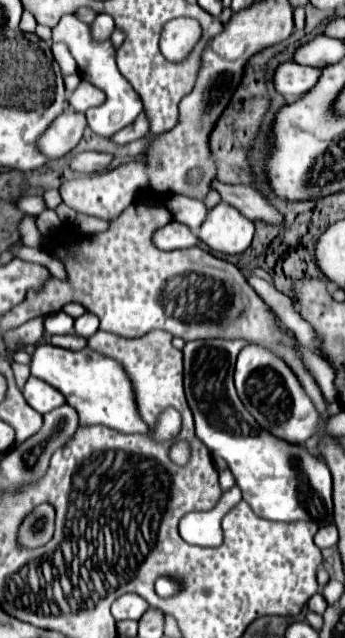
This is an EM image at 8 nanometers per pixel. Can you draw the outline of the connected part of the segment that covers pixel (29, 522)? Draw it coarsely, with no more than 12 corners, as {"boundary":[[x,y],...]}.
{"boundary":[[36,505],[20,523],[18,545],[42,547],[54,535],[54,507]]}

